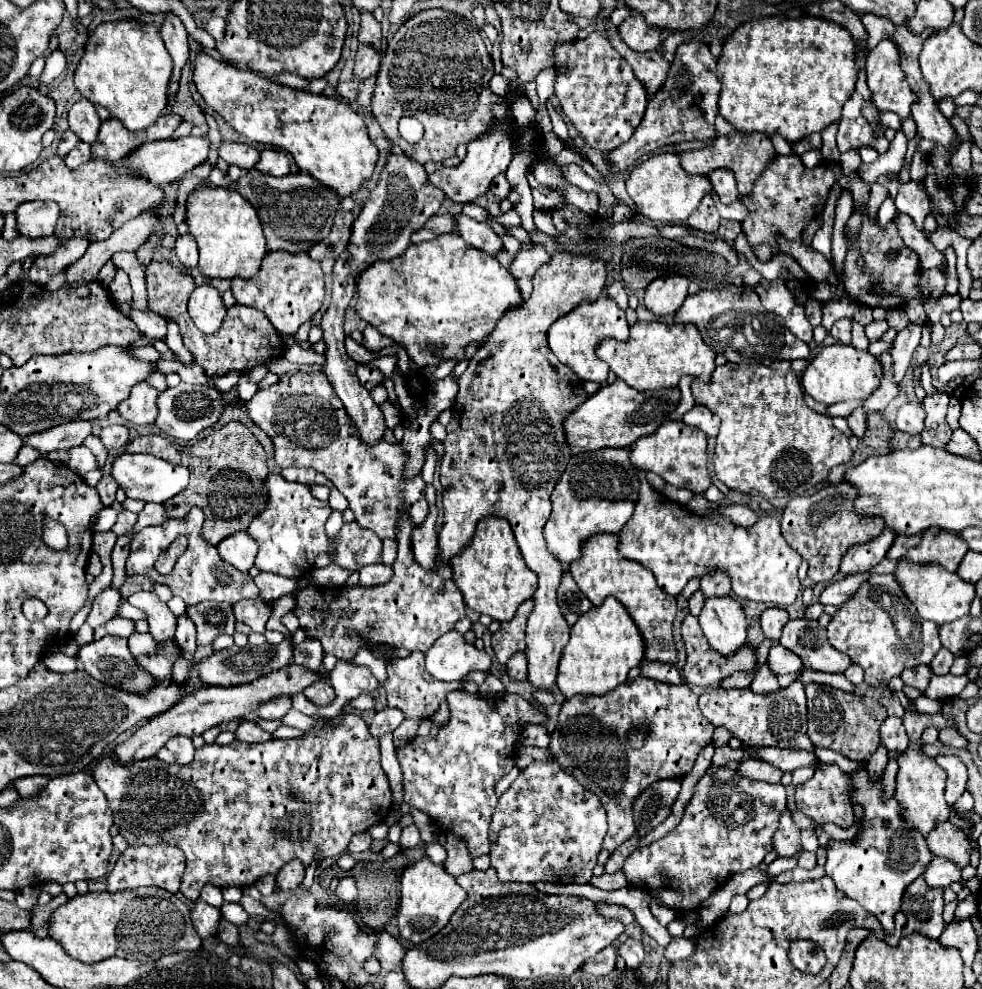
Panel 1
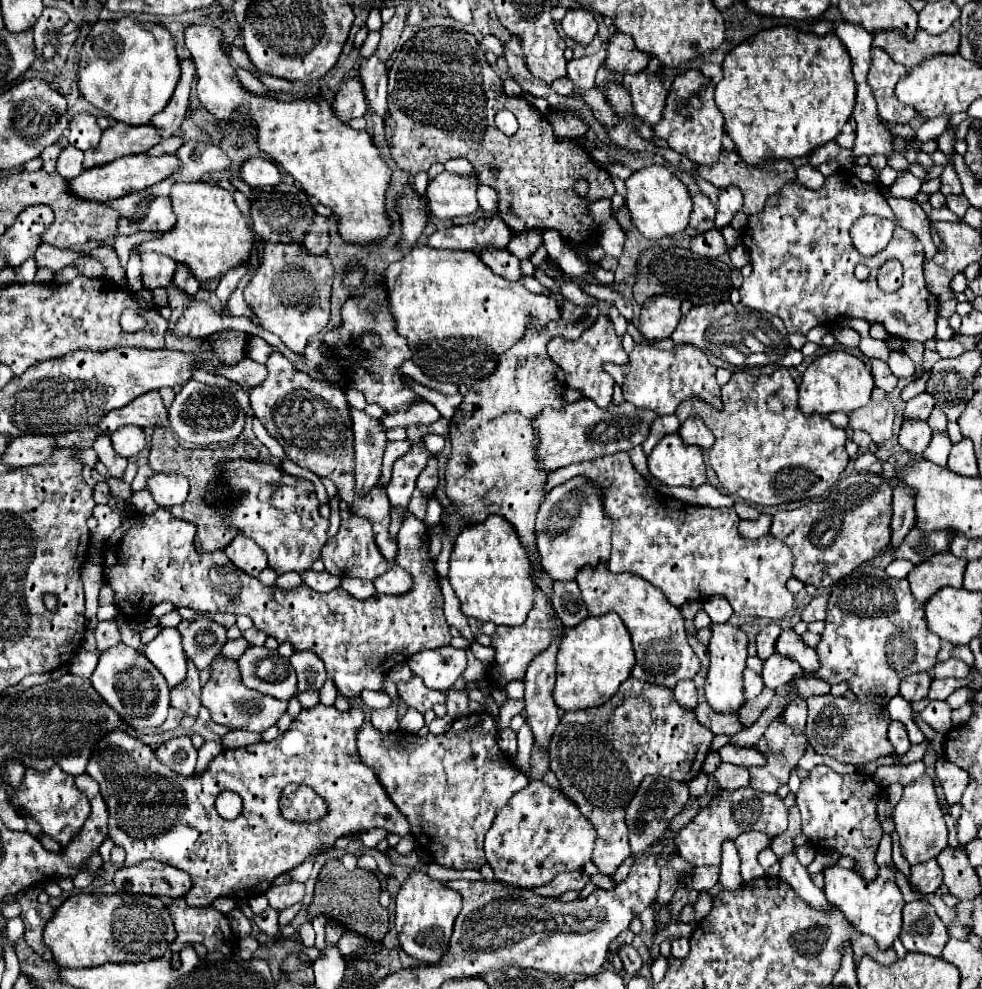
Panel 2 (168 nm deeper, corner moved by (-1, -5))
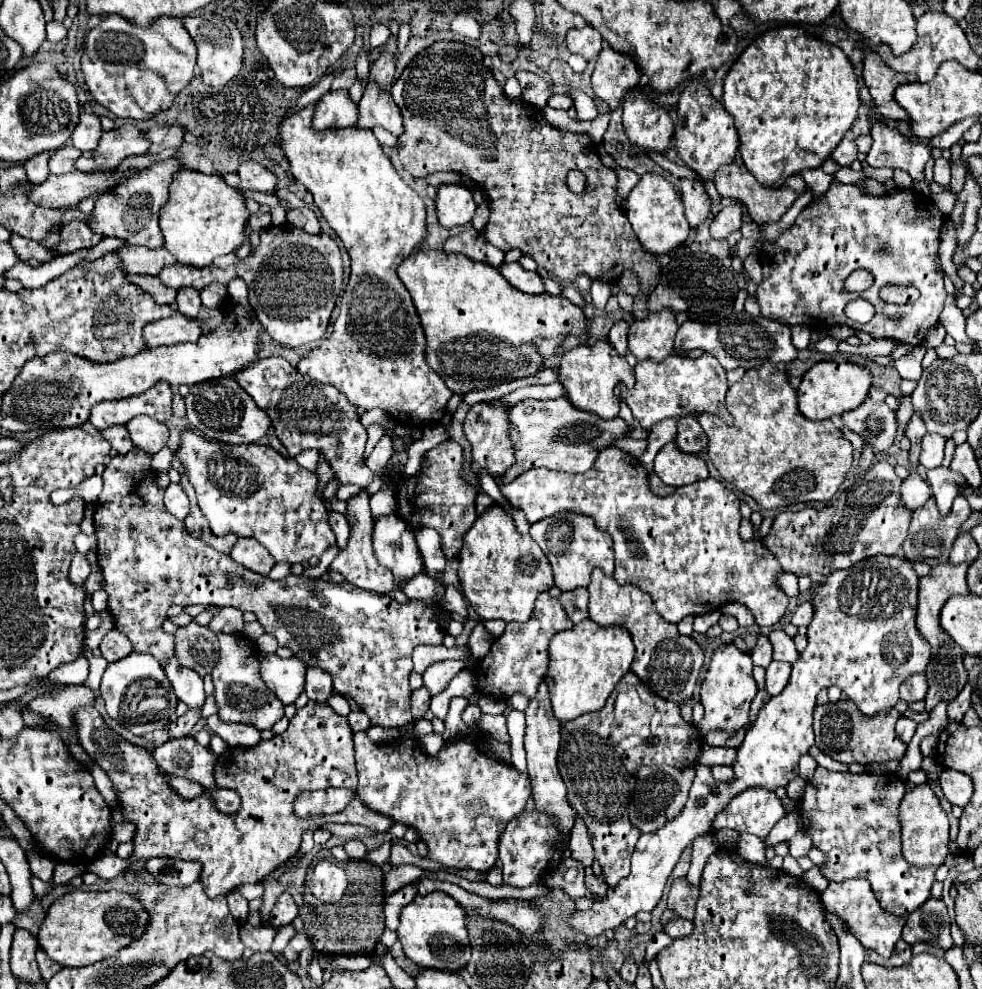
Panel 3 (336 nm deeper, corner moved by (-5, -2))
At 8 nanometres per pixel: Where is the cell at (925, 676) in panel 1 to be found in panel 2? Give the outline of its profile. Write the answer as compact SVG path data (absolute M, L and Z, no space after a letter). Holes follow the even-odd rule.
M928 671L926 673L914 673L914 675L902 679L900 695L910 703L918 701L918 699L924 699L928 695L930 683L932 683L932 675Z

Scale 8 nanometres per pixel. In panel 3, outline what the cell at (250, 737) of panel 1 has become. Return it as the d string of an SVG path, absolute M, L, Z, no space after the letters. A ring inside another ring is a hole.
M210 716L210 718L206 718L206 722L208 722L208 728L230 746L250 748L260 742L260 730L256 730L254 726L224 722L220 716Z

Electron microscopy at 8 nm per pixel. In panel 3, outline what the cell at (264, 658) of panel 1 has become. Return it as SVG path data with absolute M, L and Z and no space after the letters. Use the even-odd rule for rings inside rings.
M260 654L262 680L282 704L292 704L304 692L306 664L298 658L278 658L276 654Z

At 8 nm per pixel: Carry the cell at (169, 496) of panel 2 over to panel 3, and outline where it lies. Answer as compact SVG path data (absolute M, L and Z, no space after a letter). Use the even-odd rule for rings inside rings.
M170 484L166 488L164 494L164 504L168 508L170 514L174 514L178 520L184 520L190 514L190 504L188 504L188 496L184 494L180 484Z

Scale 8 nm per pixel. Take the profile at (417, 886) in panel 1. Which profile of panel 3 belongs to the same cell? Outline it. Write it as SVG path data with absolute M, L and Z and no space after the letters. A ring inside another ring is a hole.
M444 892L416 896L408 906L402 908L398 940L402 942L406 958L422 968L460 972L468 964L468 958L464 962L462 962L462 956L452 958L452 956L456 956L454 948L458 948L458 946L464 948L470 942L468 930L466 930L466 912L454 898L450 898Z

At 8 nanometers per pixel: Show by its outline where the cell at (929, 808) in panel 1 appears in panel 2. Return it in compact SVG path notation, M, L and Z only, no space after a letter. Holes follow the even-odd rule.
M924 773L922 777L918 777L916 781L912 781L904 787L904 795L894 809L894 825L900 835L900 845L902 845L904 857L910 865L918 865L928 859L934 859L948 845L944 813L936 801L934 783L932 783L930 775Z

